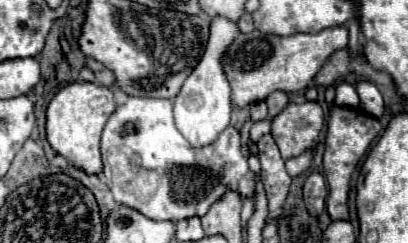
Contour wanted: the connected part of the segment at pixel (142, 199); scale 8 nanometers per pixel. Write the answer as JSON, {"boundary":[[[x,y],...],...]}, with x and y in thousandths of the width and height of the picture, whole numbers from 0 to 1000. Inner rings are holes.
{"boundary":[[[321,395],[267,477],[248,560],[248,634],[257,757],[282,823],[331,848],[331,864],[370,905],[434,914],[439,897],[498,889],[556,765],[586,782],[596,815],[620,807],[620,708],[591,634],[586,543],[556,519],[517,601],[473,609],[429,527],[419,444],[424,412]]]}

